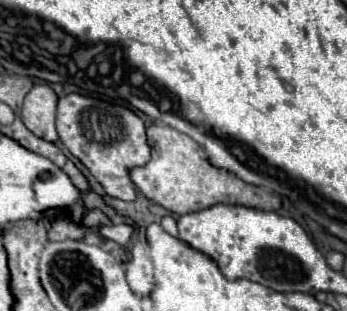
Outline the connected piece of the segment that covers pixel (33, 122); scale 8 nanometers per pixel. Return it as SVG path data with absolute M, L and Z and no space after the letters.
M38 83L30 89L30 93L24 97L22 105L22 121L24 125L40 139L46 139L50 143L58 141L56 127L54 127L54 115L56 115L56 93L44 85Z

